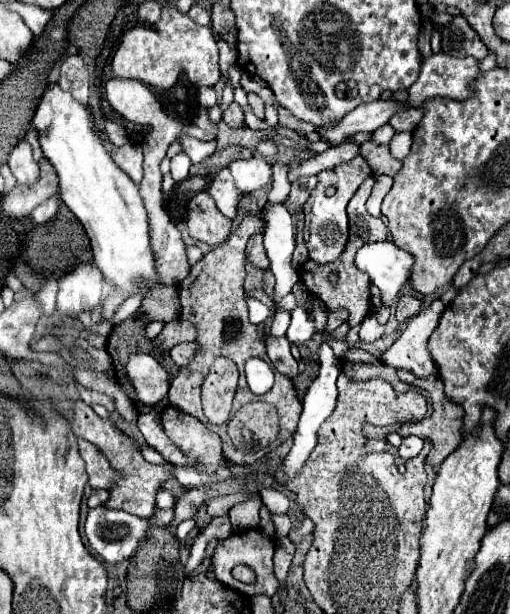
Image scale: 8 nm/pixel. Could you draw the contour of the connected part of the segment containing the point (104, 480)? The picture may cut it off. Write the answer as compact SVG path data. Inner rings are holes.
M78 438L78 447L82 459L85 461L90 477L90 487L92 489L110 489L112 483L116 481L116 473L112 471L108 459L100 453L100 449L88 441Z

